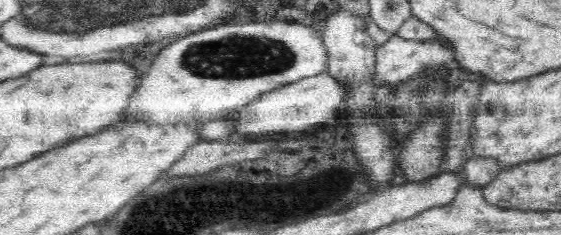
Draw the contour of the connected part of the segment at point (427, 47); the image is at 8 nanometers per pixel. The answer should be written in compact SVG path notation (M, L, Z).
M394 36L377 48L377 83L385 89L395 82L410 80L416 73L423 74L425 70L448 66L455 61L455 43L451 39L437 36L429 40L406 40Z

